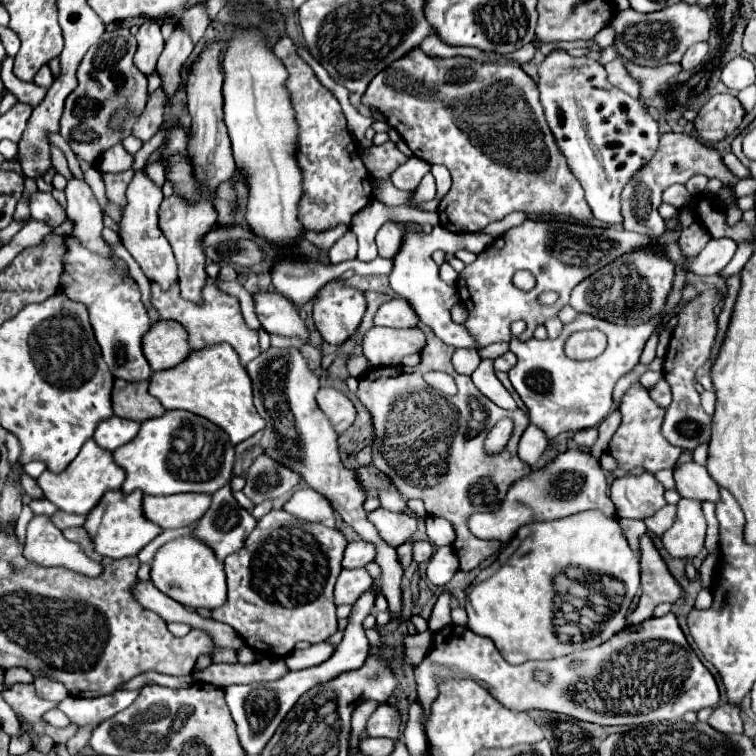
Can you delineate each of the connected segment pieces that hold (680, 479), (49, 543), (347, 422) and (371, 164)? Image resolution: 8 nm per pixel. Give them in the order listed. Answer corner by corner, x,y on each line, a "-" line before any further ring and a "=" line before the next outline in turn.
685,462
685,464
677,464
673,470
675,476
675,484
677,484
677,492
683,498
693,498
693,500
719,500
719,486
715,484
715,480
709,476
709,472
705,470
705,466
697,464
697,462
=
35,516
29,522
23,556
27,562
39,566
61,566
91,577
101,573
97,562
89,560
79,544
63,538
61,530
53,526
49,516
=
321,388
315,396
319,410
329,418
331,426
337,434
345,432
355,420
355,406
349,402
347,396
333,388
=
385,142
381,146
373,144
361,150
360,158
369,174
379,180
389,180
391,172
407,162
407,156
393,142

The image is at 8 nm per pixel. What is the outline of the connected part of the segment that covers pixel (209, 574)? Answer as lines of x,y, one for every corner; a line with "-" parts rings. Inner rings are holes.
179,536
175,540
165,542
151,564
151,582
169,598
177,600
183,606
191,608
219,608
225,604
227,586
225,586
225,572
223,562
217,560
215,552
193,536

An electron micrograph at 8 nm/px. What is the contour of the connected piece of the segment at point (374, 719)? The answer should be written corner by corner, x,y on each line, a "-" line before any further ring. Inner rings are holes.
381,704
379,710
373,712
373,716
367,722
369,736
383,736
383,738
397,738
399,736
401,718
397,710
389,704

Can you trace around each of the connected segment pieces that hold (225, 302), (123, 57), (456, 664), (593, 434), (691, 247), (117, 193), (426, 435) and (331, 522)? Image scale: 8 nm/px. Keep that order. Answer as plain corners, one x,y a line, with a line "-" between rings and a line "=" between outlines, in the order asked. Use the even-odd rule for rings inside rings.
149,280
149,284
151,284
151,306
157,308
161,318
171,318
171,320
177,320
179,324
183,324
183,328
187,330
187,336
189,336
187,342
189,342
191,350
199,350
209,344
227,342
235,348
243,366
261,354
259,342
257,342
259,340
257,332
253,332
245,324
241,308
239,308
239,300
235,296
221,292
219,288
215,288
215,284
205,284
205,288
201,290
201,302
189,302
189,300
181,298
179,282
171,284
169,290
163,290
157,282
151,282
151,280
=
117,28
117,30
113,30
113,32
105,32
91,48
89,48
89,52
87,52
87,56
83,58
83,62
79,64
79,70
77,70
77,80
79,80
79,86
67,96
67,100
65,100
65,112
63,112
63,118
61,118
61,136
67,140
67,144
71,146
71,150
81,158
81,160
85,160
85,162
89,162
91,166
97,166
97,162
99,162
99,158
101,158
101,154
105,152
105,150
109,150
111,146
115,146
115,144
121,144
121,136
123,136
123,124
119,126
119,128
111,128
111,118
119,112
119,108
127,108
127,110
131,110
131,114
127,116
127,118
131,118
131,116
139,116
141,114
141,110
145,108
145,102
147,102
147,76
143,76
143,72
139,72
137,68
135,68
135,64
133,64
133,56
135,56
135,52
137,52
137,38
129,32
129,28
=
671,612
663,618
649,618
641,624
631,624
595,648
577,650
555,660
529,660
519,666
507,664
489,638
451,624
443,628
443,632
435,634
431,652
415,668
419,702
425,716
439,682
449,678
471,678
481,686
485,684
491,696
513,712
539,708
607,726
663,720
677,722
689,710
699,712
701,708
715,708
719,704
715,678
691,650
-
575,658
581,658
585,664
573,672
569,670
569,662
-
543,666
553,676
547,686
533,680
533,670
543,670
=
585,428
575,432
575,444
581,448
591,448
597,442
597,428
=
693,222
689,228
685,228
681,232
681,236
679,236
677,242
679,242
679,248
681,248
681,252
683,252
685,258
695,258
709,240
711,240
709,232
701,224
=
133,170
127,172
101,172
101,178
105,182
105,190
107,190
107,200
117,204
117,206
125,206
125,190
133,178
=
427,336
427,344
421,352
421,362
417,366
413,366
411,370
401,368
401,372
395,376
391,376
391,368
385,368
385,372
367,372
359,380
357,398
359,398
361,406
369,412
371,424
375,430
375,440
371,446
371,450
373,450
373,462
371,464
391,480
391,484
397,488
399,494
403,494
405,498
421,498
425,502
427,514
445,518
453,524
455,534
457,534
453,548
455,548
457,558
461,562
461,570
469,572
469,570
477,568
483,560
487,560
489,556
497,554
501,550
501,544
498,540
475,538
465,528
465,516
469,516
471,512
493,512
493,510
497,510
501,506
509,486
515,480
523,478
531,470
531,466
527,466
517,456
517,442
529,424
529,416
519,408
517,410
503,410
503,408
495,406
493,402
489,402
489,398
485,398
475,388
471,376
461,376
453,370
453,366
451,366
453,350
455,348
443,344
441,340
435,340
435,336
-
429,370
443,370
447,374
453,374
453,378
457,380
457,396
447,398
447,404
427,404
427,384
423,382
423,374
-
503,418
513,420
513,424
515,424
513,434
501,452
487,454
485,452
487,432
491,432
491,428
=
311,488
297,490
283,508
287,512
291,512
293,516
297,516
299,520
321,522
329,528
335,528
335,510
331,508
331,504
325,496
321,496
319,492
315,492

